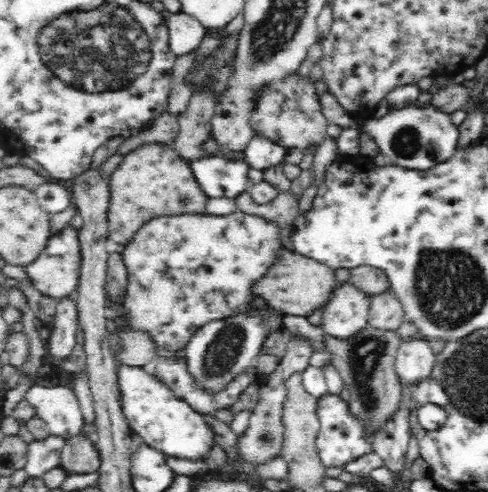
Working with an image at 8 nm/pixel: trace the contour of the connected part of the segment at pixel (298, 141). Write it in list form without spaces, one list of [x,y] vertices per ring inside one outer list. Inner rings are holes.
[[[289,72],[257,89],[256,96],[252,99],[248,123],[255,136],[264,137],[285,147],[293,156],[316,153],[317,147],[327,139],[329,125],[321,109],[317,87],[309,76],[299,75],[298,72]]]

